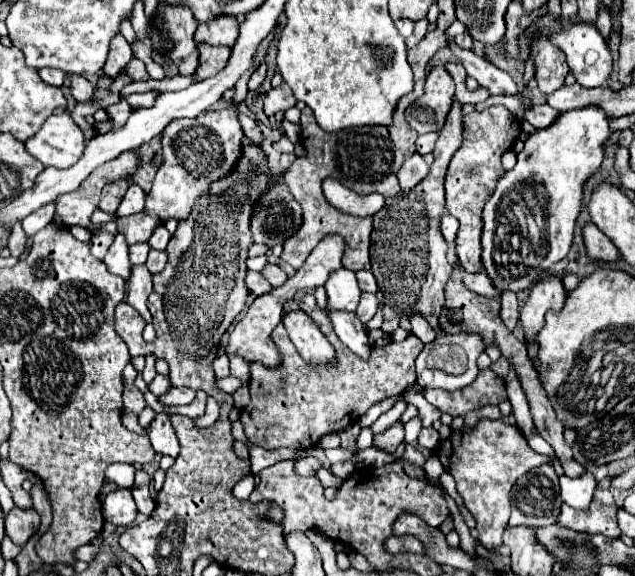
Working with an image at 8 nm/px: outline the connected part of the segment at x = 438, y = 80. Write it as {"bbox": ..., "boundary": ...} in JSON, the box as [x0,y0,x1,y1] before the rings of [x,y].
{"bbox":[405,66,455,134],"boundary":[[[433,66],[425,82],[425,94],[405,110],[409,126],[415,128],[419,134],[439,132],[451,108],[453,94],[455,84],[449,72],[443,66]]]}

